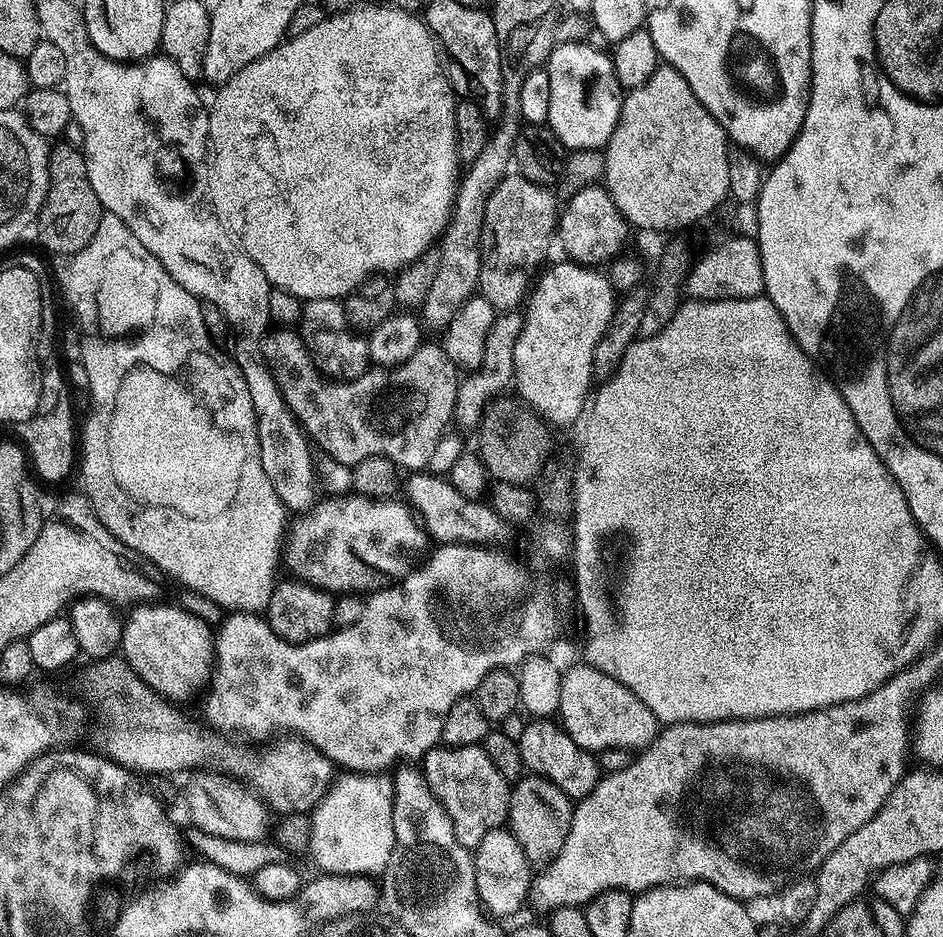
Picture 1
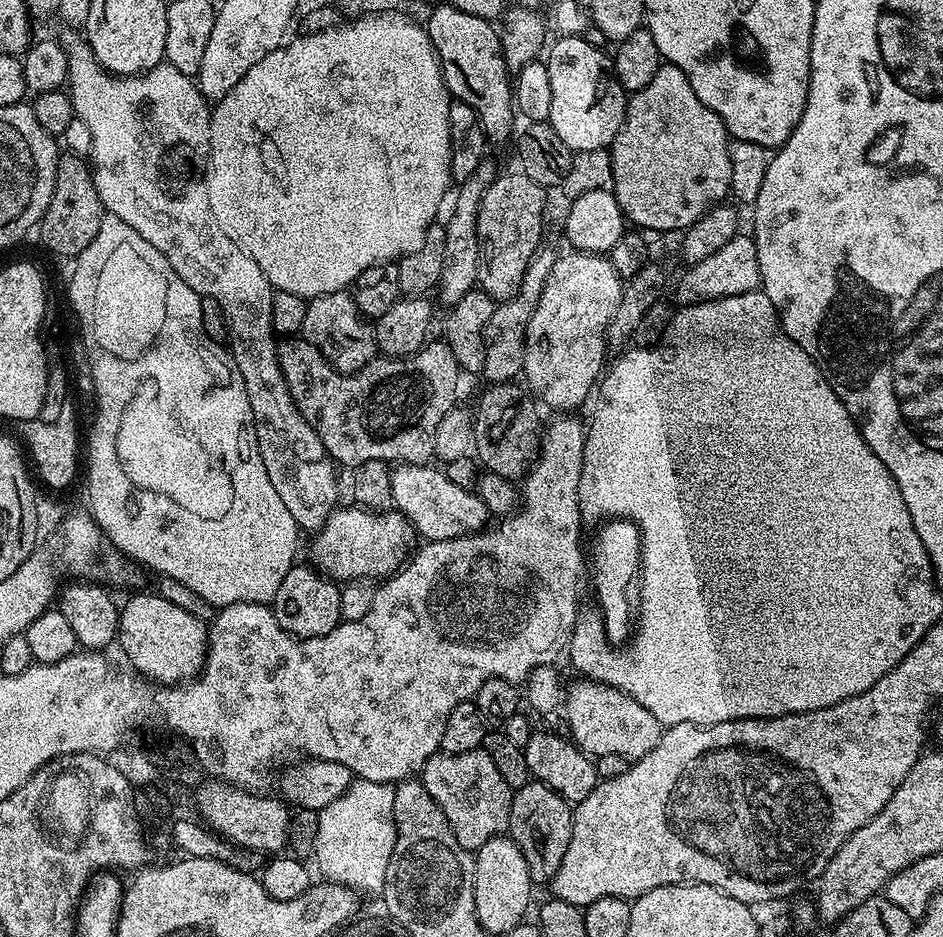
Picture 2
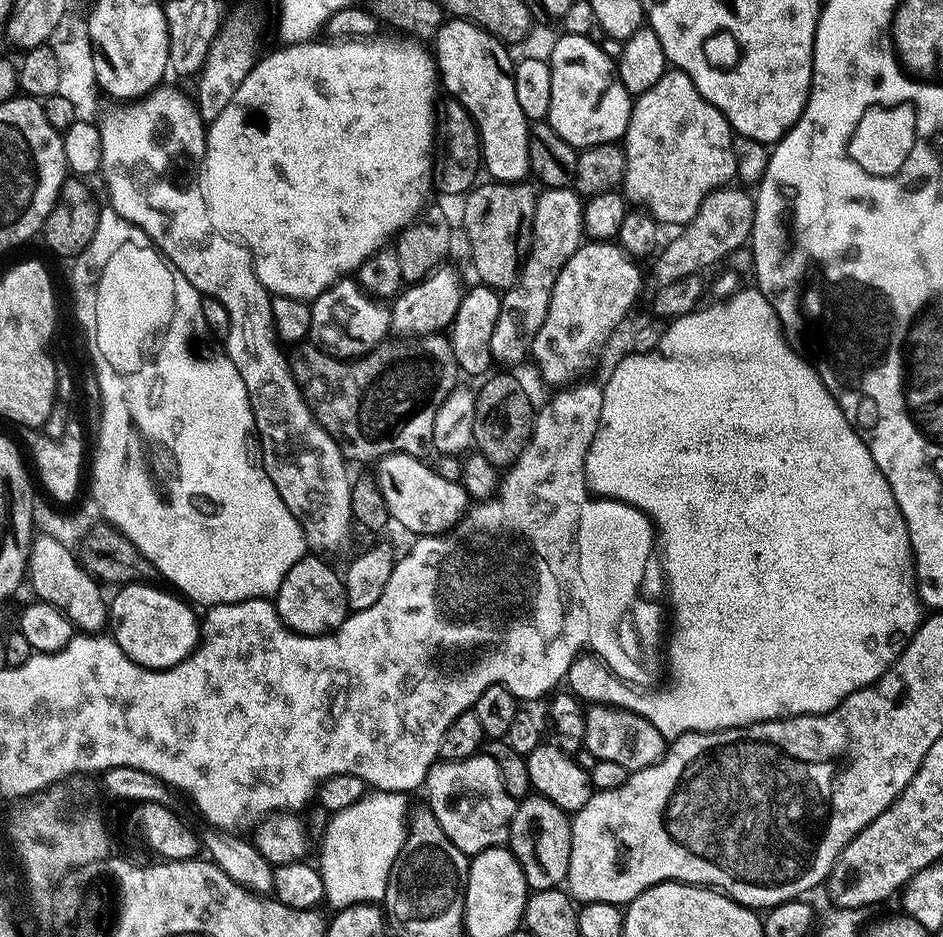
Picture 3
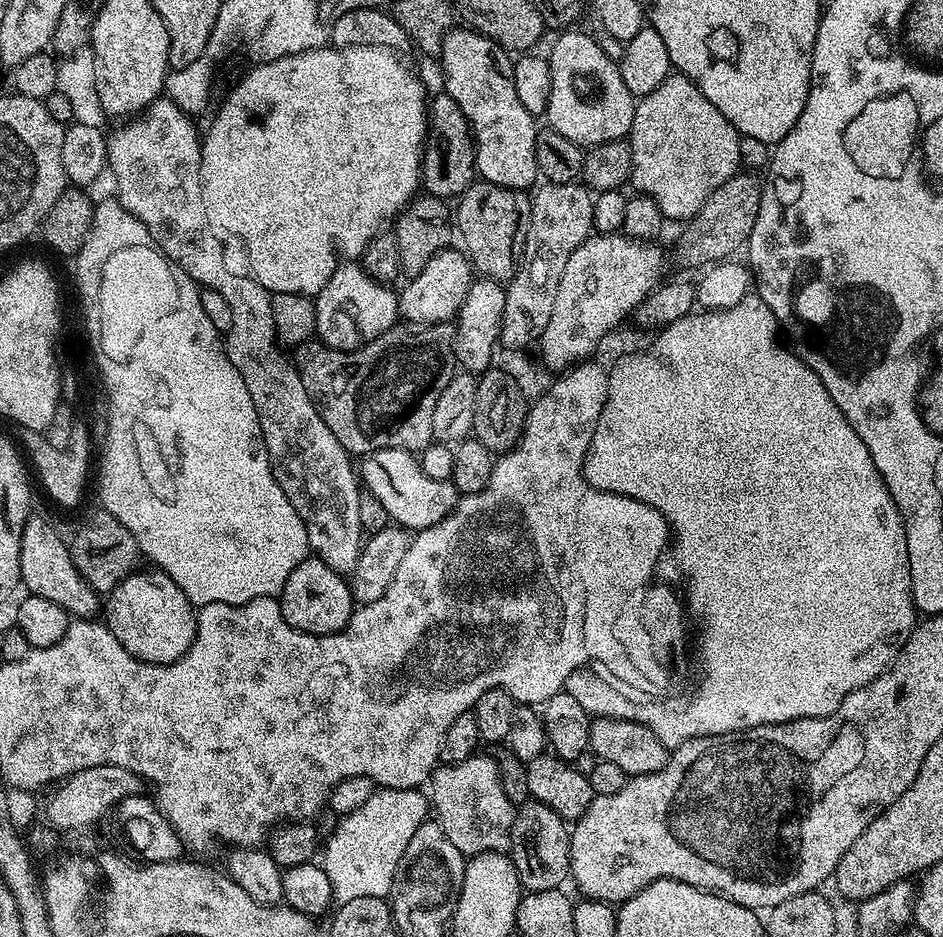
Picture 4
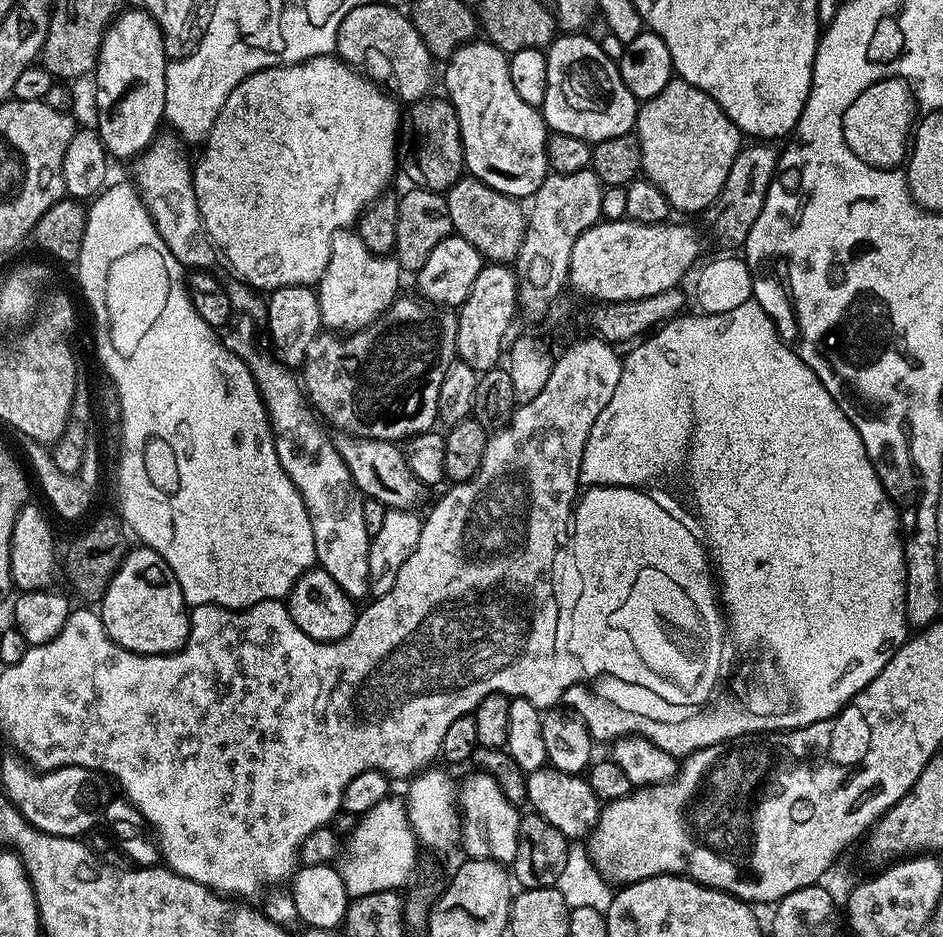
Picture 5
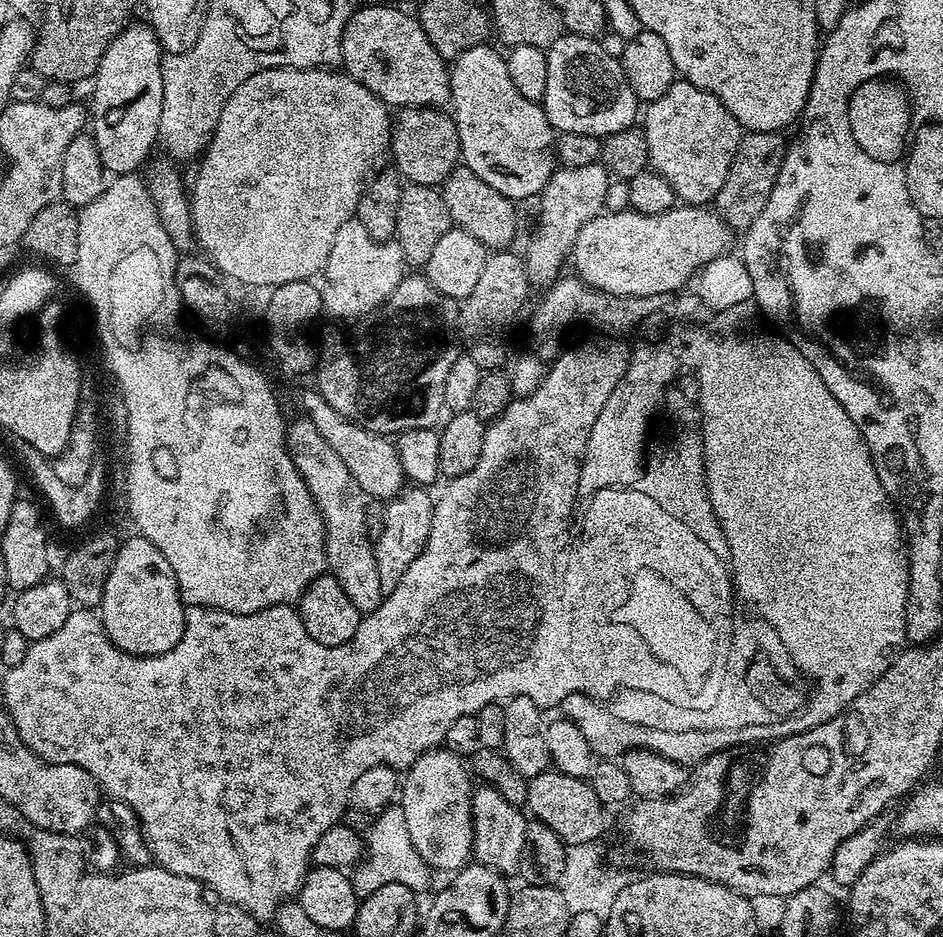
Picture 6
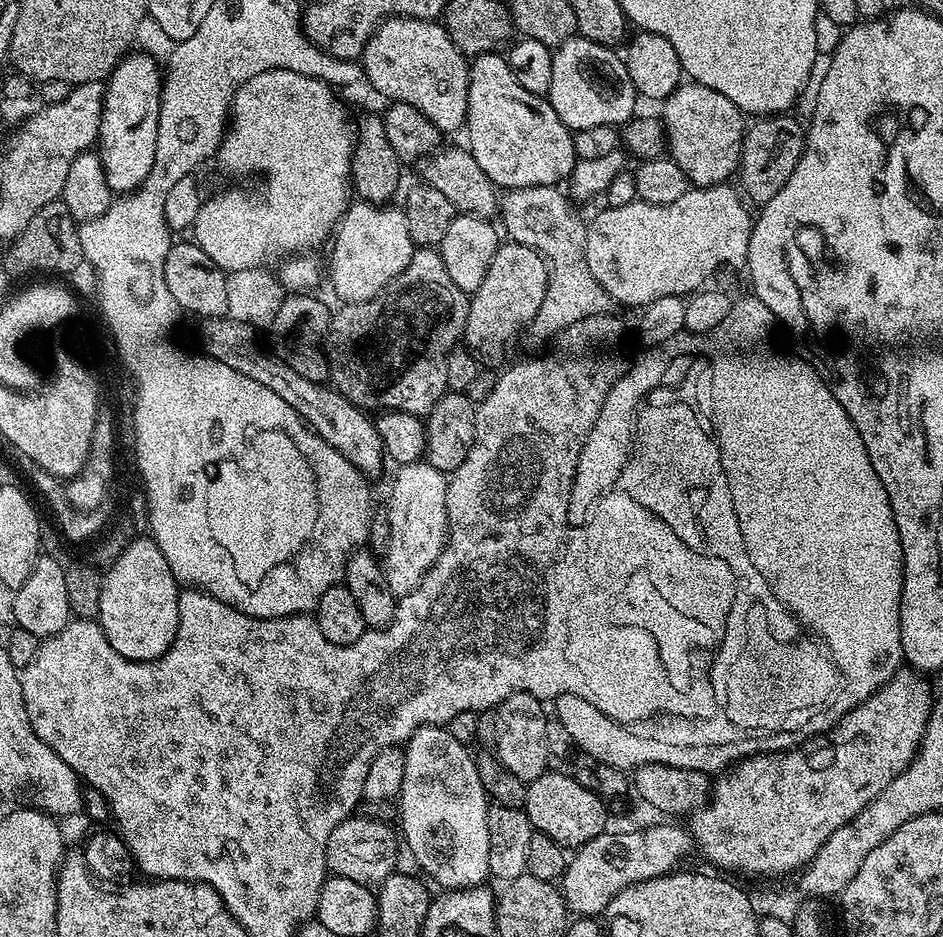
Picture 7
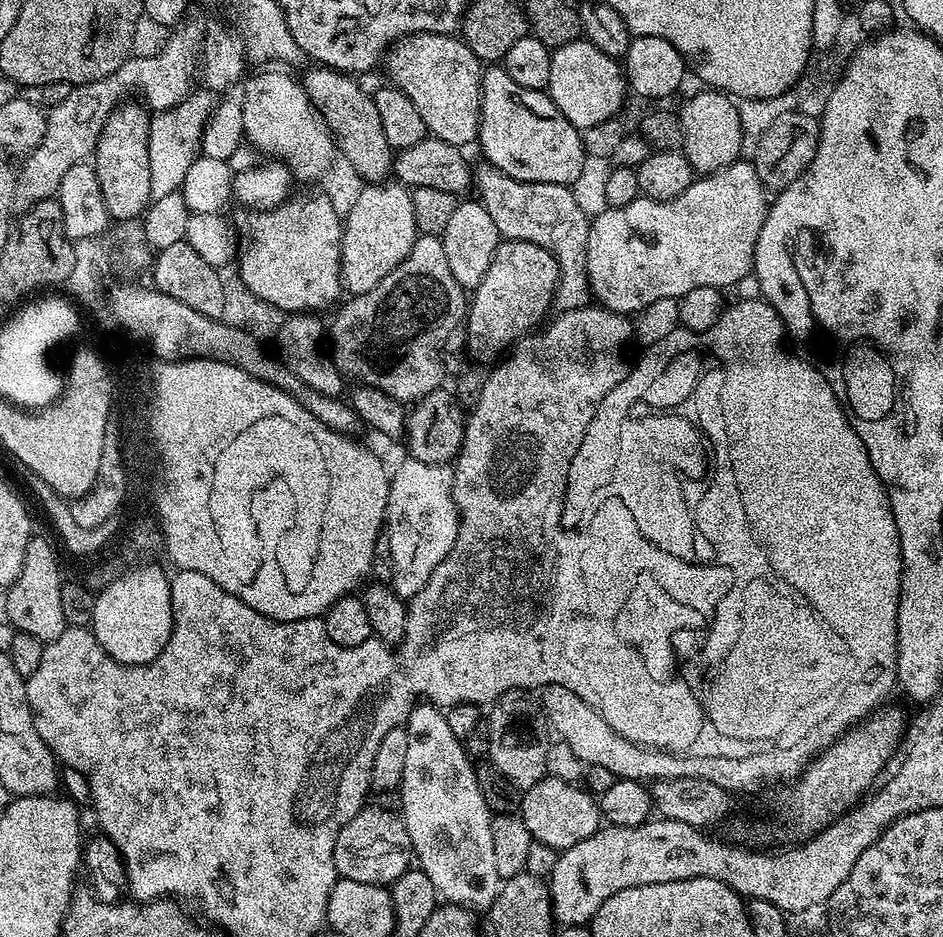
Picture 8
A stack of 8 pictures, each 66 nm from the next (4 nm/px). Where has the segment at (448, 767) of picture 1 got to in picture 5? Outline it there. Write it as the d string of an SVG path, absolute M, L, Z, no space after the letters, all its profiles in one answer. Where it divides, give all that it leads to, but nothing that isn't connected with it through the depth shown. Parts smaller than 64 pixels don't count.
M479 770L459 781L458 784L458 840L474 860L496 860L508 866L515 861L518 854L518 826L521 813L517 805L512 804L506 794L502 794L498 782L490 774Z

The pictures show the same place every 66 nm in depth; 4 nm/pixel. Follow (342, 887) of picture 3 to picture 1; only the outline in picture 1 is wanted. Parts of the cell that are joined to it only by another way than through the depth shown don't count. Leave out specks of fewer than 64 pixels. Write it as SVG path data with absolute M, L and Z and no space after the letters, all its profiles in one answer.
M344 774L344 777L333 779L331 788L320 799L319 804L310 813L312 822L312 841L310 856L316 859L316 864L325 873L339 872L341 876L358 876L361 874L380 874L390 862L390 854L394 850L394 826L392 825L392 782L384 774Z

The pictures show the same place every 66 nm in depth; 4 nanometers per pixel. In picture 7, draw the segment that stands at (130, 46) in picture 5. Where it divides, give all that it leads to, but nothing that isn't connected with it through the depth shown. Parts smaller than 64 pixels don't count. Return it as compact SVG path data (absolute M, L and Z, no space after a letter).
M133 51L112 69L112 75L106 81L104 105L100 119L98 137L98 155L104 167L105 181L113 193L127 194L140 187L148 177L156 161L156 143L158 142L158 122L160 121L160 93L162 91L162 68L148 56Z

